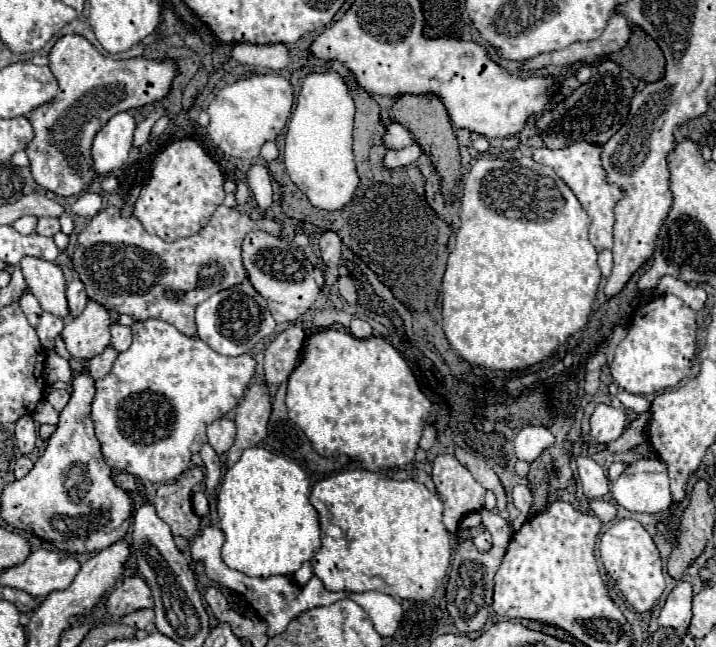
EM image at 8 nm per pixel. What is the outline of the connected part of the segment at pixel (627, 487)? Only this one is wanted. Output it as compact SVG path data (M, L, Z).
M642 458L612 482L614 500L630 512L658 514L670 508L672 494L668 466L658 458Z

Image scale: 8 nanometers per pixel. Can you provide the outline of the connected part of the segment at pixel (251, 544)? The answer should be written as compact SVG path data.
M254 446L242 452L240 460L224 472L218 490L218 520L224 532L222 560L228 568L244 572L246 576L270 578L276 574L290 576L302 562L310 560L320 548L318 512L310 504L310 480L306 472L292 460L272 454L262 446Z

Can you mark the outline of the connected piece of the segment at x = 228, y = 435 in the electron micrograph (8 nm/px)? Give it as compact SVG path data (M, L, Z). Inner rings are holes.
M230 418L214 420L214 422L208 426L208 444L216 450L218 456L222 456L222 454L226 454L228 448L232 446L234 434L236 434L236 428L234 428L234 422L232 422Z

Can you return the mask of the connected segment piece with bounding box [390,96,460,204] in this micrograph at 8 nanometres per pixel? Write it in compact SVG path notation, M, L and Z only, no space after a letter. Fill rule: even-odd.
M400 96L390 110L390 120L402 124L404 128L412 132L416 144L432 160L440 176L440 190L444 194L444 200L452 204L460 184L460 152L458 152L458 140L456 140L454 128L450 124L450 118L442 100L436 96Z

